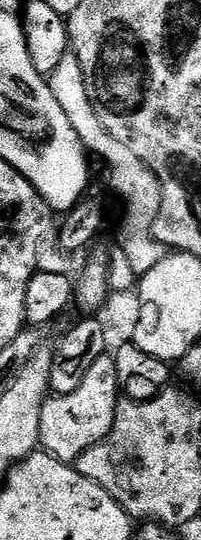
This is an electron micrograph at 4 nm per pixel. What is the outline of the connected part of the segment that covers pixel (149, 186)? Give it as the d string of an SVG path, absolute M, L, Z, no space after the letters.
M71 51L62 59L62 63L58 63L58 67L47 78L47 82L54 91L54 99L58 99L62 111L66 111L66 119L70 119L74 131L78 131L85 150L92 155L97 153L108 164L108 177L112 180L112 189L119 196L118 247L129 259L130 267L136 275L144 276L168 254L167 246L157 241L152 234L153 221L157 218L163 201L160 182L144 166L142 159L138 159L138 155L134 155L134 151L130 151L126 143L118 143L118 139L114 139L114 135L110 135L110 131L102 123L102 119L98 119L90 103L90 95L86 91L86 79L82 75L82 67Z

